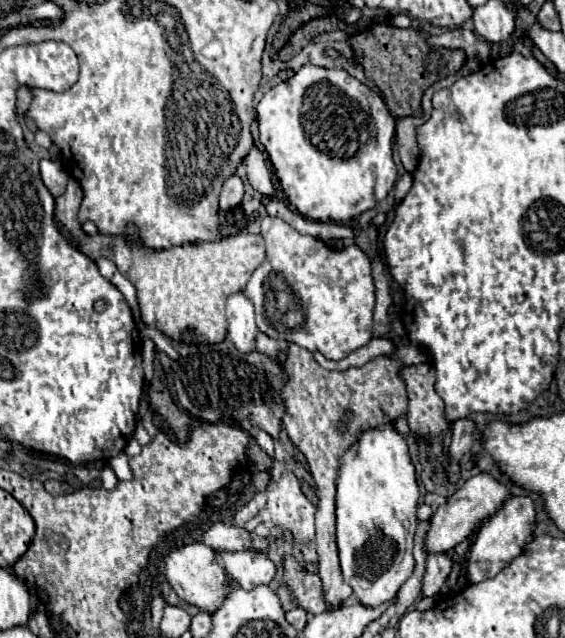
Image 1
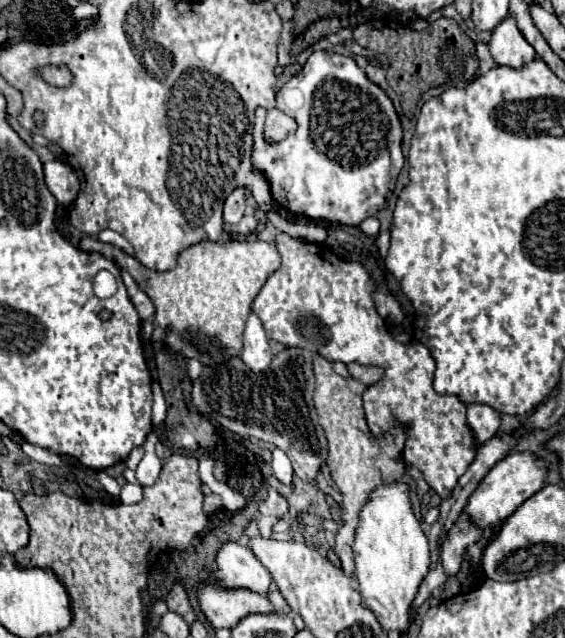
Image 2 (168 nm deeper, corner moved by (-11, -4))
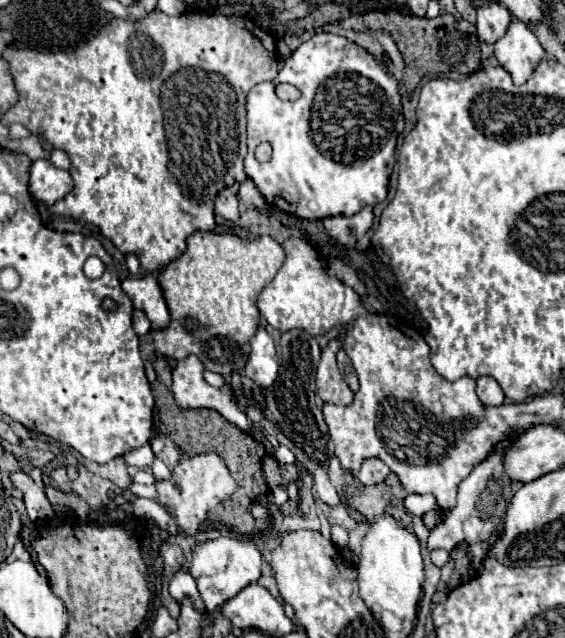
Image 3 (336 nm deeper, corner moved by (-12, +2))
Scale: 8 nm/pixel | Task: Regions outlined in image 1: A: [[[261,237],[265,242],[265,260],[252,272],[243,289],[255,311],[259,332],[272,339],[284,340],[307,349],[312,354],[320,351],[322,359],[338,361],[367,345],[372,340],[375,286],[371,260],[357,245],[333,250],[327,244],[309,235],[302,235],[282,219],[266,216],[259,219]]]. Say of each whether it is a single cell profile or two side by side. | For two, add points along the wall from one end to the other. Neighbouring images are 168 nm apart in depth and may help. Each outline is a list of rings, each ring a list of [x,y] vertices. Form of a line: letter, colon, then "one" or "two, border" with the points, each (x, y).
A: one

